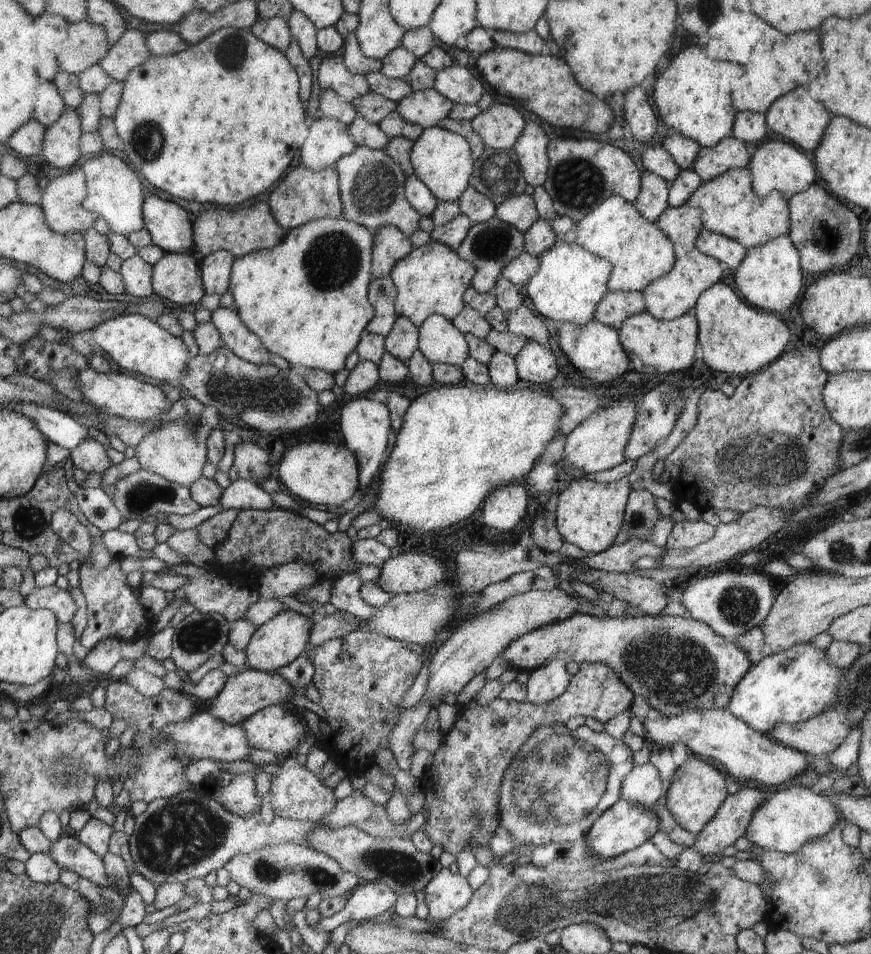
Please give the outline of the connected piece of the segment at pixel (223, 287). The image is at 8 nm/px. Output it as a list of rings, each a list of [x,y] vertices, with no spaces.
[[[224,250],[199,258],[200,280],[206,294],[221,297],[231,288],[230,280],[234,263],[234,254]]]

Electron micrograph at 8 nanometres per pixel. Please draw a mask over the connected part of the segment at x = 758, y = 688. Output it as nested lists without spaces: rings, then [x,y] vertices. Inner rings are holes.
[[[811,642],[796,644],[795,647],[788,648],[783,652],[768,656],[758,663],[753,663],[751,670],[747,673],[739,684],[735,685],[735,693],[728,702],[726,710],[732,716],[739,717],[740,720],[756,729],[760,733],[770,734],[776,724],[789,723],[796,724],[812,719],[820,715],[820,712],[828,711],[838,700],[838,684],[840,678],[844,676],[844,669],[836,668],[826,656],[826,653],[816,648]]]

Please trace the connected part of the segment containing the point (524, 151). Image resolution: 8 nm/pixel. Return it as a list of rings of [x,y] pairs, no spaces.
[[[529,121],[523,135],[519,137],[519,141],[513,148],[516,156],[519,157],[523,176],[527,178],[528,185],[535,188],[543,187],[548,178],[550,168],[548,144],[550,144],[550,139],[540,124]]]

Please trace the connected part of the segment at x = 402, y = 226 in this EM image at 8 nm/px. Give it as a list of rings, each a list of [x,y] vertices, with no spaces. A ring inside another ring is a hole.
[[[357,147],[333,165],[340,172],[339,188],[344,188],[344,219],[363,225],[373,233],[384,226],[396,226],[409,237],[420,230],[421,215],[407,201],[407,176],[385,150]]]

